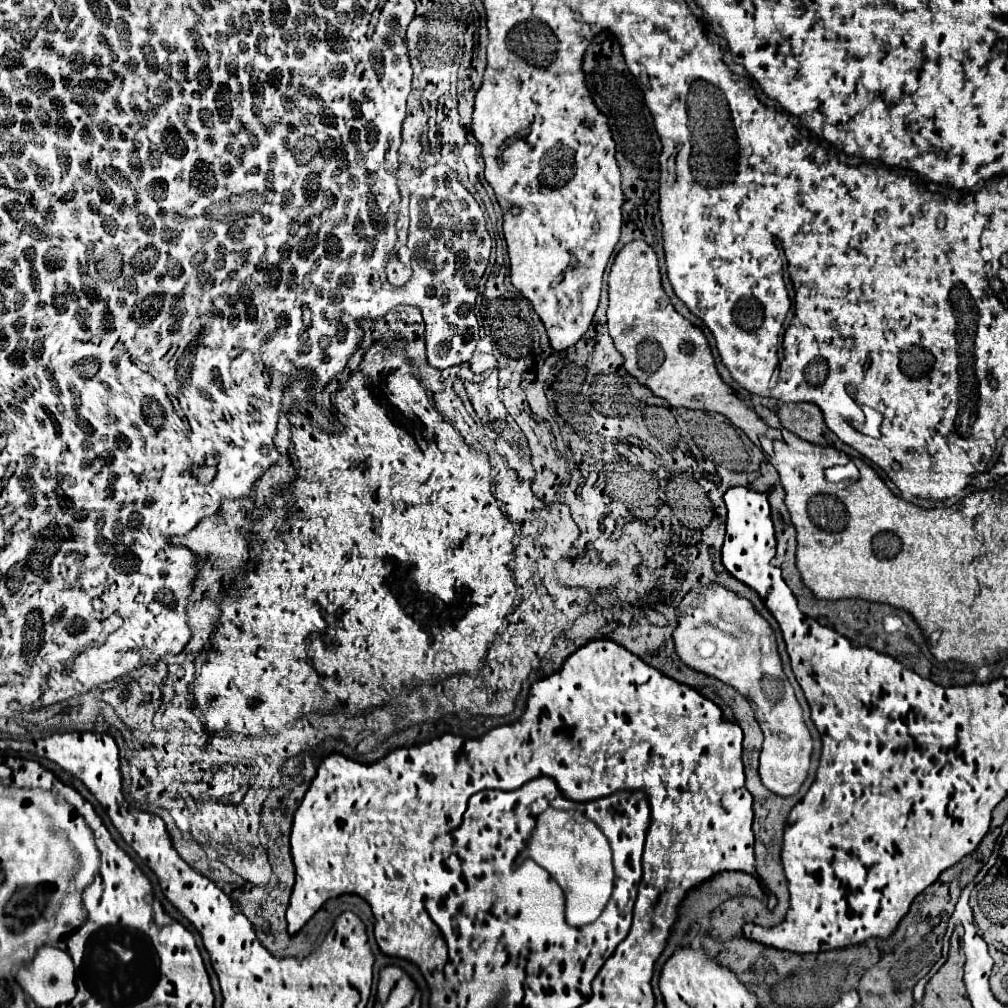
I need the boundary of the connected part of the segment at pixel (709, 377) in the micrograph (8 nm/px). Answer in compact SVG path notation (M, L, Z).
M632 241L616 255L608 277L608 329L616 349L624 357L626 371L670 405L722 413L746 431L744 399L718 375L714 355L704 333L674 311L660 283L658 259L644 241Z

